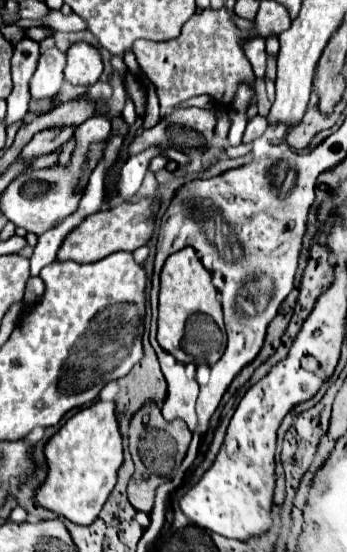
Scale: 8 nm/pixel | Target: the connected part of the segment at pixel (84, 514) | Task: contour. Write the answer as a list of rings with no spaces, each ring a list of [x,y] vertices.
[[[97,400],[71,416],[45,446],[49,472],[45,484],[37,490],[39,506],[61,514],[75,524],[93,524],[115,488],[117,472],[123,464],[121,440],[115,402]]]

